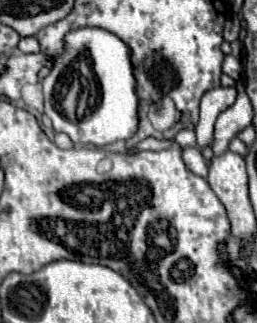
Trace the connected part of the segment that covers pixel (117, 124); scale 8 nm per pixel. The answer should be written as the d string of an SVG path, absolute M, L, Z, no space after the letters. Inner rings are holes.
M82 27L66 35L66 51L54 59L50 75L42 81L44 85L44 113L50 117L56 133L66 133L74 145L110 145L120 139L130 139L138 129L138 97L134 95L134 75L130 67L130 49L116 35L96 29ZM64 85L70 91L78 91L74 115L62 107L66 95Z

